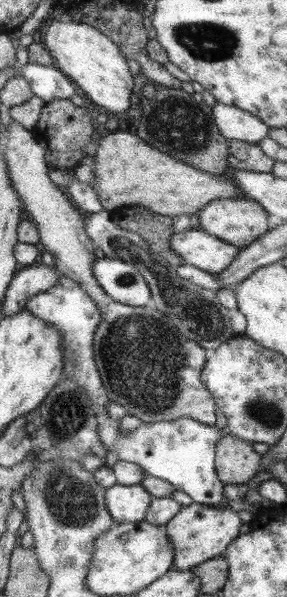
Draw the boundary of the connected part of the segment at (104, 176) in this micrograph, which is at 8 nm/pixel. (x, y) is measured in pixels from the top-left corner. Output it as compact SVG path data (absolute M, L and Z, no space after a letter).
M123 131L102 134L94 154L92 175L92 190L99 195L103 209L110 213L121 205L131 205L172 218L199 212L209 201L219 198L253 200L235 185L230 175L211 176L155 151L137 135Z

